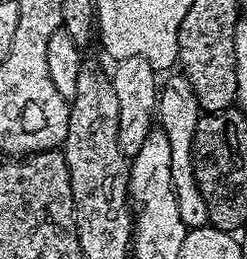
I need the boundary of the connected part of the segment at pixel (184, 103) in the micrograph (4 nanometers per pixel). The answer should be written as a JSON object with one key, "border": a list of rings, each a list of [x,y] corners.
{"border":[[[181,73],[172,74],[167,76],[169,79],[165,83],[163,80],[159,88],[155,114],[158,116],[159,130],[164,131],[170,141],[170,177],[174,181],[174,193],[178,197],[178,214],[182,217],[182,225],[189,229],[206,227],[209,226],[206,201],[202,201],[202,193],[198,189],[192,168],[194,129],[198,125],[202,110],[186,77]]]}

